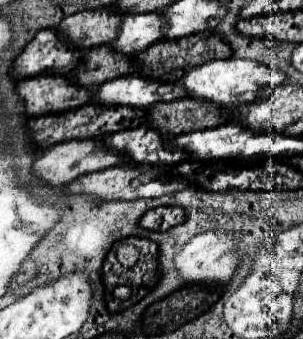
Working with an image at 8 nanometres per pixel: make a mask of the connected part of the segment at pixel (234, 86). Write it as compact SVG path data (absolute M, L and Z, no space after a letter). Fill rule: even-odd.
M216 59L202 63L198 67L192 67L182 77L182 85L188 91L192 99L202 99L216 103L220 107L228 107L232 103L248 103L248 99L256 99L256 91L260 87L276 87L284 81L284 75L278 69L270 69L266 65L246 61L246 59Z

